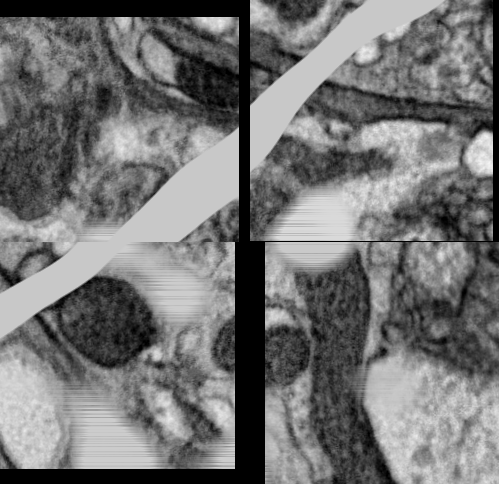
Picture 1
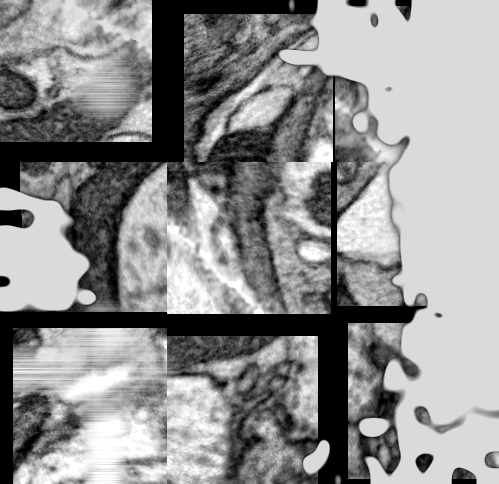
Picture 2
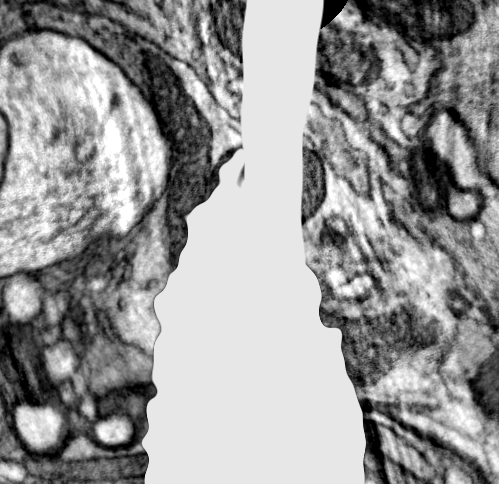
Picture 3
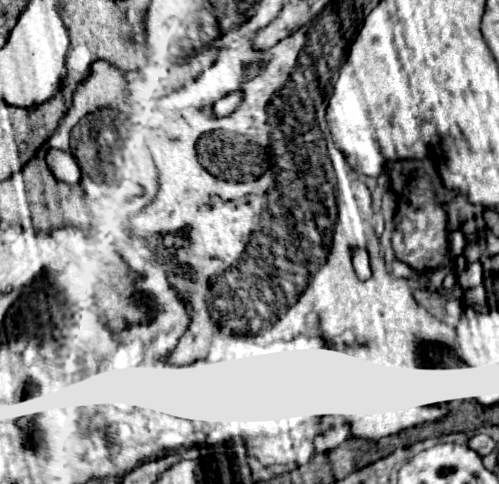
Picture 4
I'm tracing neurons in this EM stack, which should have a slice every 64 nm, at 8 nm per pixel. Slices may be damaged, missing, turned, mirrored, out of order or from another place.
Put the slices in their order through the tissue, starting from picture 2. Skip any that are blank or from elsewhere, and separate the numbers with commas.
2, 1, 4, 3

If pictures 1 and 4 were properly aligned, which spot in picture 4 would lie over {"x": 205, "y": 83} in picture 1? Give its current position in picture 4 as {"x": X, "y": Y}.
{"x": 217, "y": 471}

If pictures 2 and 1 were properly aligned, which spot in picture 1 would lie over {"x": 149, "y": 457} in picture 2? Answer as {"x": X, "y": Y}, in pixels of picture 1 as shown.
{"x": 284, "y": 406}

